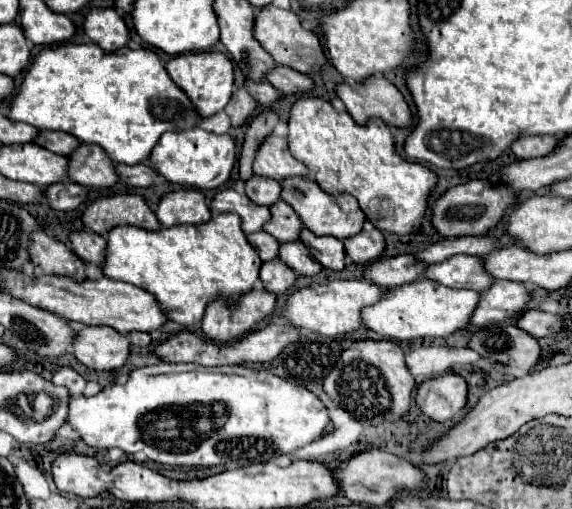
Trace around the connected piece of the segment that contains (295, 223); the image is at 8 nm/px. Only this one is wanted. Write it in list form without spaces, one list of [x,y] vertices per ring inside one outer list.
[[[283,200],[279,202],[273,202],[269,206],[271,210],[271,222],[267,222],[265,232],[273,234],[279,242],[291,242],[291,240],[299,240],[299,232],[303,228],[299,216],[295,214],[295,210],[285,204]]]

